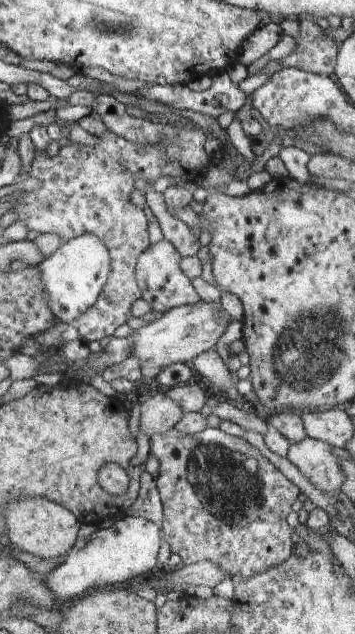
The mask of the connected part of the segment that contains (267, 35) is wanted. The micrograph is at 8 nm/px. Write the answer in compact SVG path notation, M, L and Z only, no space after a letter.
M270 22L255 30L241 46L240 61L245 67L259 61L265 53L269 53L279 42L284 41L281 25Z

